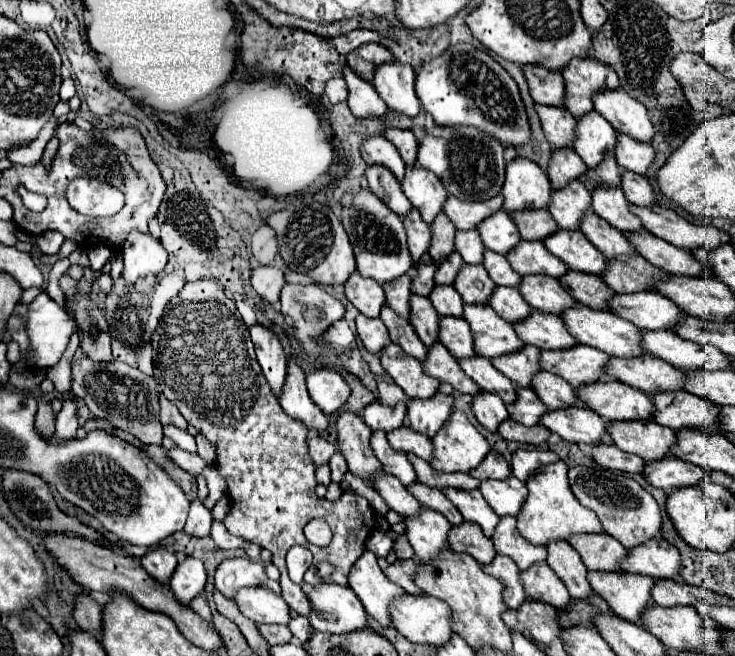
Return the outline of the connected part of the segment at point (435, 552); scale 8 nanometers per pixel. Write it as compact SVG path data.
M426 510L418 518L406 520L406 538L414 548L414 556L420 564L430 564L448 546L448 534L452 526L446 518L434 510Z

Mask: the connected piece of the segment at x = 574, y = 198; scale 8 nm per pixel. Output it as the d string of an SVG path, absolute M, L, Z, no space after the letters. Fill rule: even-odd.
M574 180L562 190L552 190L548 212L560 228L580 230L582 218L592 212L592 194L582 186L580 180Z

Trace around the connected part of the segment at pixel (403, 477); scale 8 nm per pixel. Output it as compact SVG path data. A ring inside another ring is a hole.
M374 432L370 438L370 444L376 458L382 462L382 468L386 474L396 476L404 486L410 486L416 482L416 474L410 460L404 458L404 454L398 454L396 450L390 448L384 432Z

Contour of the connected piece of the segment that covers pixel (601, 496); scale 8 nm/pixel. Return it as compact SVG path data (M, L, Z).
M576 466L568 470L570 486L576 496L576 500L594 510L600 518L604 530L614 536L626 550L632 550L634 546L642 546L652 538L662 536L662 514L656 504L656 500L632 478L622 476L622 472L606 470L606 468L586 468Z

